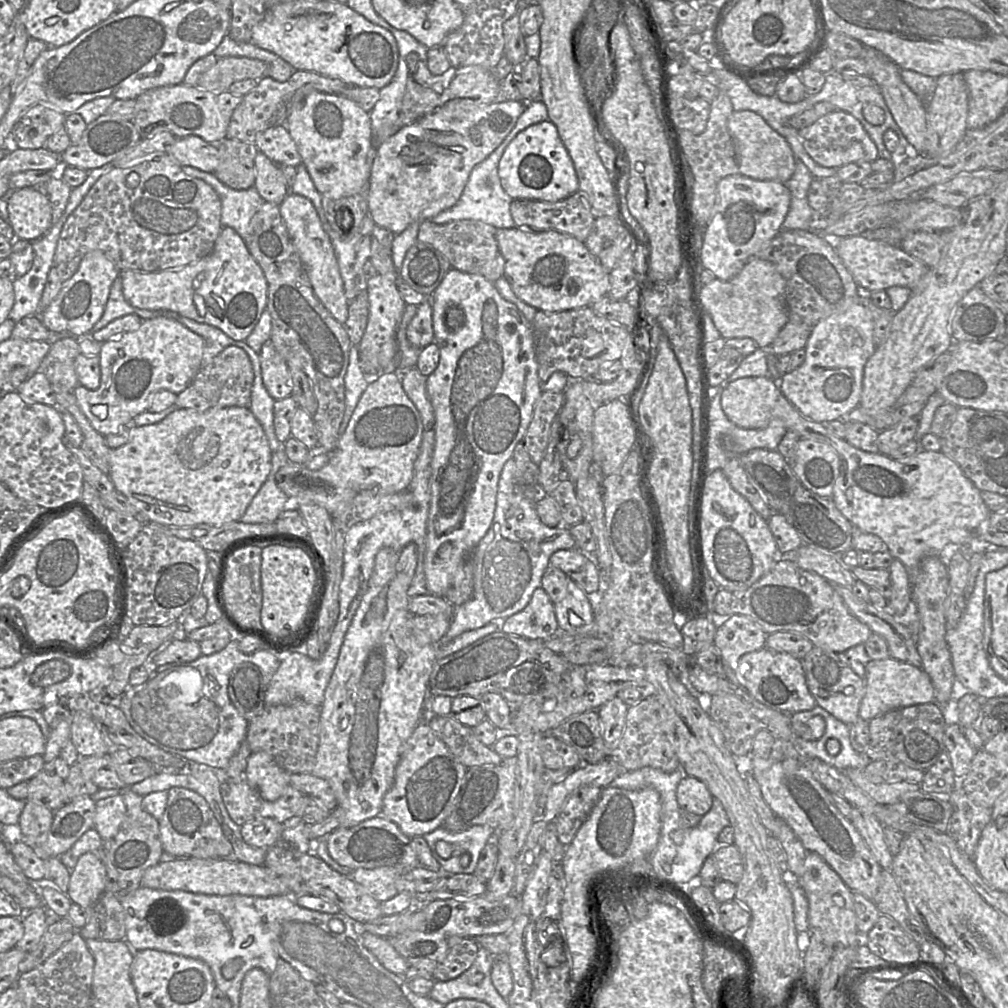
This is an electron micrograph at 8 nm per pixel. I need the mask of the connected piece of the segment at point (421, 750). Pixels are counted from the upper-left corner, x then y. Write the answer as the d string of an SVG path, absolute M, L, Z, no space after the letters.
M429 719L420 723L405 742L395 769L394 782L383 798L381 814L414 838L441 827L454 807L471 768L459 762L448 746L432 730Z

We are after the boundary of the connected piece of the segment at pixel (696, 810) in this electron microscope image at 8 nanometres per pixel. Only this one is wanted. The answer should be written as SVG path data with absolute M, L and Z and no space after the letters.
M689 776L680 781L676 791L677 802L682 810L703 816L712 807L714 798L707 786Z

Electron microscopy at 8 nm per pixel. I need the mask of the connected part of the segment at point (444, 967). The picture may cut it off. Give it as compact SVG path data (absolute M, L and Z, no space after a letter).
M464 938L453 945L441 962L438 962L432 979L443 982L460 976L474 963L480 951L479 944L474 938Z

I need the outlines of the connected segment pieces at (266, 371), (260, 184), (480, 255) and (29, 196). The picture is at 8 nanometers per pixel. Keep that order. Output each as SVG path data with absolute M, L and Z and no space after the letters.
M266 341L258 353L263 384L275 400L290 397L292 382L289 368L273 344Z
M264 154L255 158L256 178L254 187L265 202L279 205L290 192L282 168L273 163Z
M463 219L446 224L435 224L431 220L421 222L417 240L432 245L449 261L451 268L479 274L494 282L503 276L504 258L496 240L497 228L480 220Z
M39 187L12 190L6 197L8 217L16 239L33 242L52 227L50 202Z

